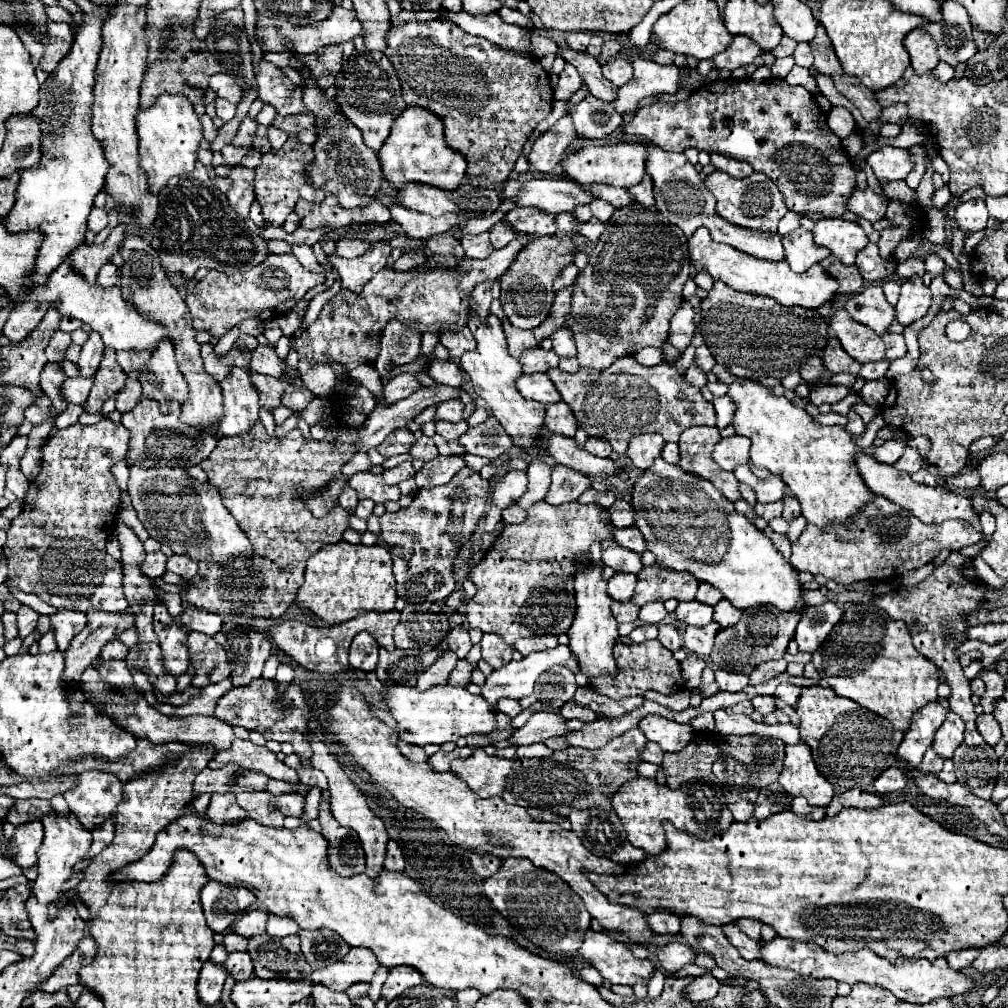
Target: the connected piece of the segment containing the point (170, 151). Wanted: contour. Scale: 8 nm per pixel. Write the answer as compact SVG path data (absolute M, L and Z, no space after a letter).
M164 94L148 110L140 110L136 116L136 130L140 138L140 166L148 176L148 186L154 196L166 186L168 178L188 174L196 168L198 146L204 138L202 124L194 114L194 106L182 94Z

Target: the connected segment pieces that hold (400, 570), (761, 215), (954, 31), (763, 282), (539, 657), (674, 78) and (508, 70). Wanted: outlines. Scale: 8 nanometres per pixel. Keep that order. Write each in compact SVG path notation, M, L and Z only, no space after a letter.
M466 467L454 474L454 478L444 486L418 490L408 508L400 508L398 512L384 512L380 516L380 536L388 544L388 550L394 560L396 592L400 598L404 598L410 604L442 602L454 592L456 588L454 566L460 560L458 556L462 554L464 544L470 542L470 536L486 516L486 506L488 506L488 482L482 480L479 472Z
M714 170L712 174L706 176L704 184L718 202L716 212L736 226L776 232L780 218L788 212L778 186L762 172L754 172L752 176L738 180L738 178L732 178L732 176L724 176L724 172L720 172L720 170Z
M944 2L944 24L926 24L926 30L938 44L938 58L950 66L966 62L976 54L968 12L956 2Z
M698 228L688 238L688 250L690 260L694 262L694 268L706 270L714 280L722 280L726 286L738 290L738 292L750 292L750 294L762 294L772 296L784 306L804 306L804 308L818 308L826 302L830 302L838 290L836 280L832 280L818 264L808 268L804 274L794 274L788 266L788 262L768 262L752 258L750 254L744 254L728 244L718 244L708 234L708 228Z
M556 646L554 650L544 650L526 656L520 662L510 662L498 670L494 670L484 686L482 686L482 696L490 700L492 706L504 696L508 698L524 698L532 694L532 688L542 672L546 672L550 666L562 664L570 668L576 674L576 660L570 654L568 646Z
M638 58L632 62L632 68L634 68L632 80L626 82L624 86L616 88L618 98L610 102L616 112L620 112L620 114L634 112L634 110L638 110L638 102L652 94L660 94L660 92L676 94L678 92L680 70L674 64L660 66L652 60Z
M436 18L426 22L406 22L388 32L388 50L384 52L394 64L402 82L404 100L408 106L422 106L432 110L444 122L444 134L450 148L462 152L468 160L470 176L486 176L494 184L506 182L513 170L526 138L534 126L552 112L550 76L538 58L524 58L508 54L486 38L466 34L450 18Z

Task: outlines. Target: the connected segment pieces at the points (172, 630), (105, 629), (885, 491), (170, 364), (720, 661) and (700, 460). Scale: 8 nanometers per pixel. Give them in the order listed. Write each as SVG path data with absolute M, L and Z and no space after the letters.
M156 604L154 608L154 632L160 640L164 670L172 676L184 674L188 670L186 634L182 632L180 622L168 614L164 604Z
M88 610L88 626L72 640L72 646L64 652L66 658L66 668L64 668L64 682L80 682L80 676L84 674L84 670L100 658L100 650L112 640L118 638L124 630L134 626L136 616L130 610L124 612L102 612L102 610Z
M860 452L856 454L856 468L864 480L864 484L870 488L870 492L874 496L884 496L888 498L890 502L906 508L908 512L912 512L920 522L924 524L940 524L948 518L962 518L966 522L970 522L978 532L982 532L980 528L980 520L978 520L978 514L974 512L972 504L970 504L970 498L966 494L954 494L950 490L946 490L944 486L936 486L936 488L930 488L930 486L924 486L924 484L916 484L908 474L896 470L894 466L890 464L880 464L876 462L872 456Z
M162 342L160 350L152 354L148 366L140 374L144 396L154 398L161 405L161 411L168 411L168 402L178 400L180 404L188 398L188 384L174 358L172 342Z
M756 606L752 610L744 610L742 618L736 626L722 628L716 634L714 650L710 654L712 664L716 668L724 668L728 672L750 674L752 668L756 668L758 664L768 662L768 660L778 660L784 656L786 646L788 646L790 638L794 636L798 622L800 622L800 610L796 610L792 614L784 614L784 612L776 610L774 606Z
M694 426L684 430L678 440L680 468L688 474L696 474L710 480L730 502L734 502L740 498L736 476L732 472L720 470L720 466L716 466L716 462L712 460L712 450L718 440L718 428Z

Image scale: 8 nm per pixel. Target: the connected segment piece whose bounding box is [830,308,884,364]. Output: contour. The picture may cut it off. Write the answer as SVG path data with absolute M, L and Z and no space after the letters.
M840 308L830 318L830 328L840 340L842 348L858 362L876 362L884 358L882 338L868 326L850 318L846 308Z

